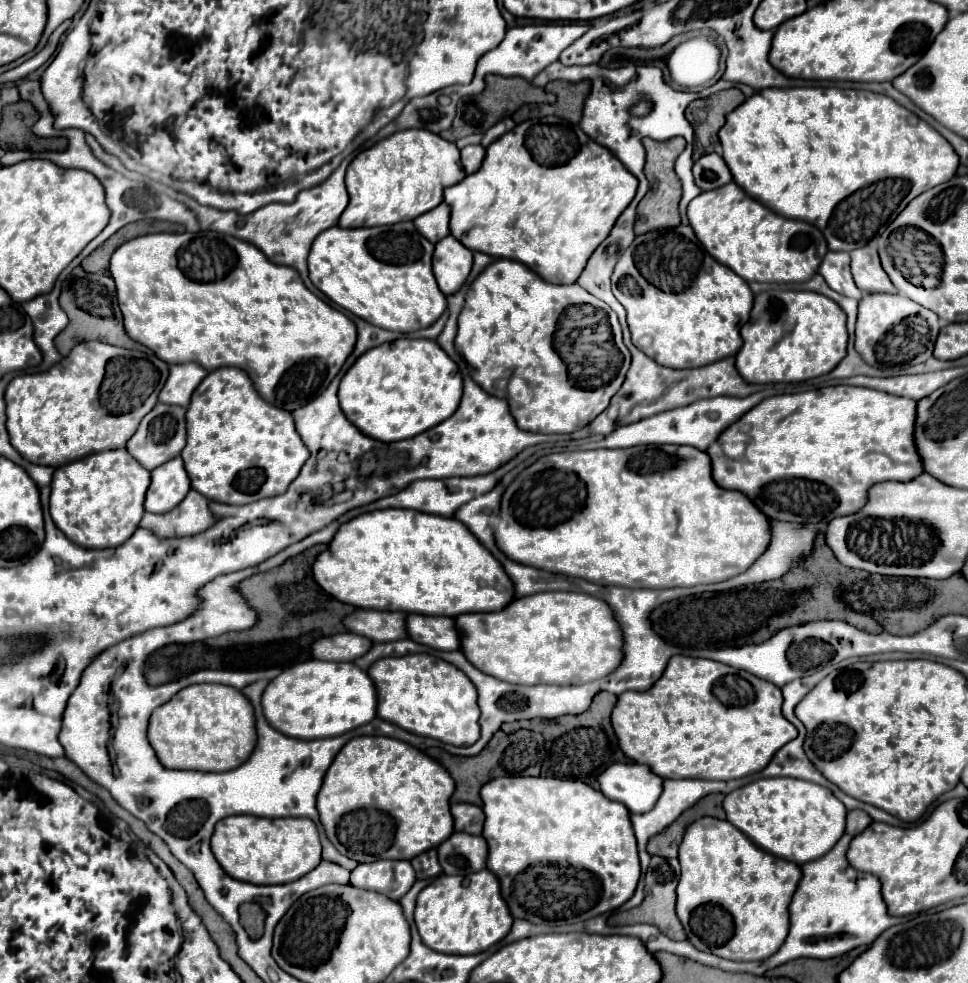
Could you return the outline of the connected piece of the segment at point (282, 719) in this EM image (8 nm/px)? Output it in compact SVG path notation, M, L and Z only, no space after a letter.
M308 659L284 669L272 679L262 695L262 709L268 723L288 737L322 739L344 735L376 717L376 687L366 671L354 663Z

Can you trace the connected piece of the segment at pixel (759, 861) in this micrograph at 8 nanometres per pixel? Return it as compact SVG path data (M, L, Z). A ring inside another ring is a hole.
M702 817L686 829L678 859L682 873L676 889L676 914L684 925L688 941L696 949L732 961L764 961L782 947L790 929L790 899L802 877L796 863L766 853L744 837L740 829L716 817Z

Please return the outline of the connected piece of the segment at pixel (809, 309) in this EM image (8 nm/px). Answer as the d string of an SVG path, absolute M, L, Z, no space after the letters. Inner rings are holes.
M768 289L754 299L754 309L750 319L740 329L744 345L736 355L736 369L750 383L796 383L812 377L820 377L830 373L846 355L848 333L846 333L846 317L844 311L828 297L820 297L820 293L812 291L784 291L784 289Z

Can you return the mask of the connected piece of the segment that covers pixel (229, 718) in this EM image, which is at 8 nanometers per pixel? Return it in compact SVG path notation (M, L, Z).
M220 671L218 683L204 683L204 685L190 685L184 687L180 693L176 693L168 703L160 705L152 717L148 727L148 741L154 747L160 761L164 761L170 769L196 769L196 771L232 771L238 765L242 765L256 747L256 719L252 703L244 697L240 689L240 681L236 681L236 673L240 671Z

